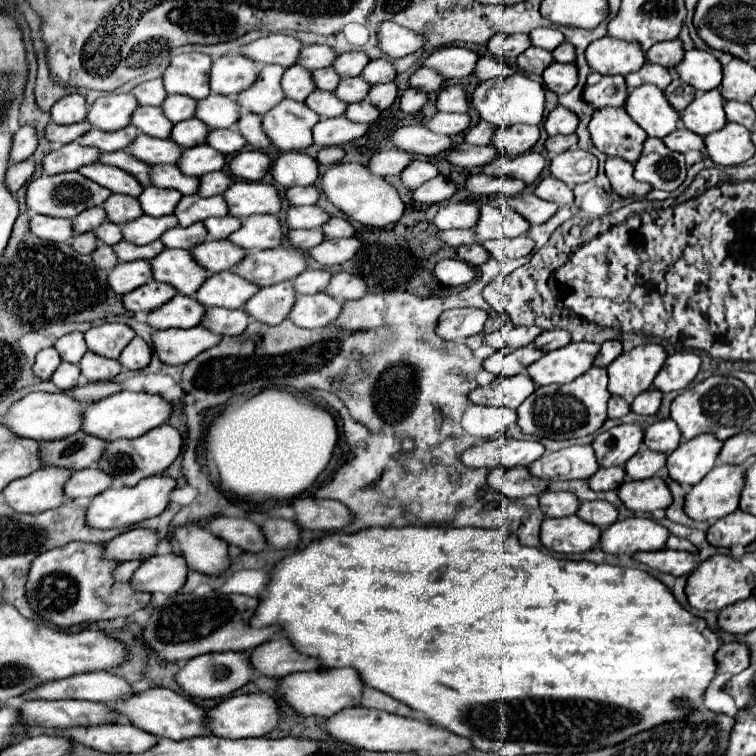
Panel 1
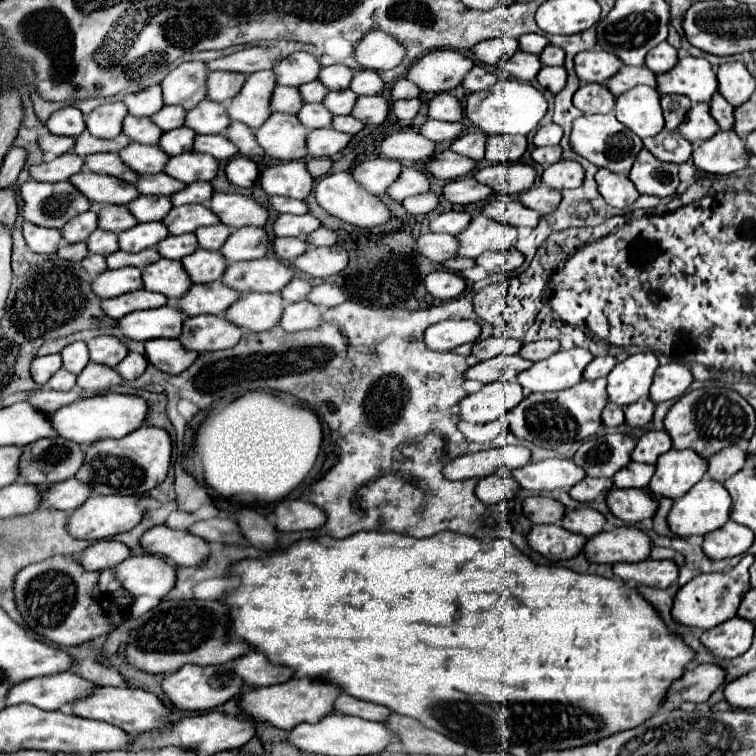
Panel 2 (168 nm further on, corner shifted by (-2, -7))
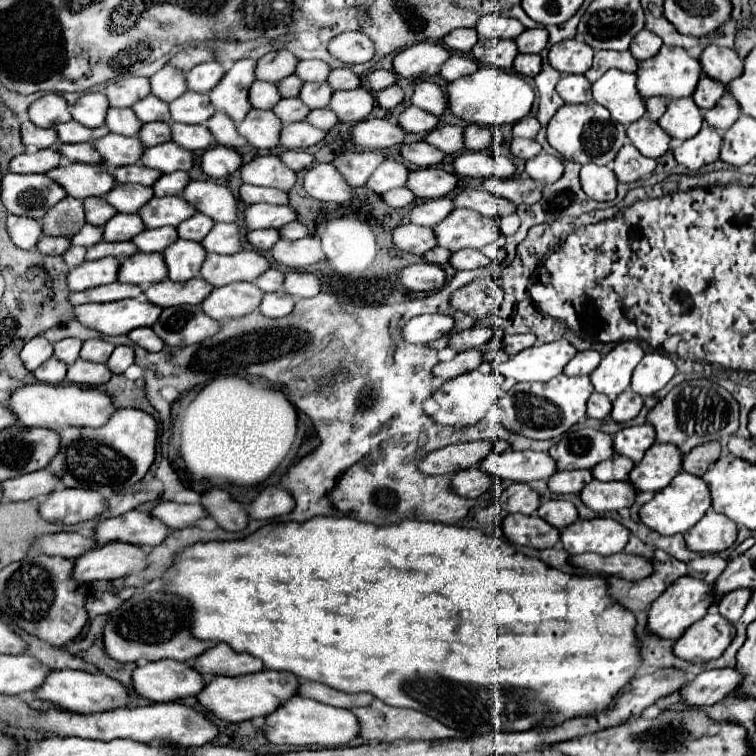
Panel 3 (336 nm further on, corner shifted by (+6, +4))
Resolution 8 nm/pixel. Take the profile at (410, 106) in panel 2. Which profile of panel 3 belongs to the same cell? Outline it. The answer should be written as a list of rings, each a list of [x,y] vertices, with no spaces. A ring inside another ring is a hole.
[[[392,84],[392,86],[388,86],[376,94],[376,100],[382,108],[394,108],[396,104],[402,102],[402,98],[404,98],[404,92],[398,84]]]

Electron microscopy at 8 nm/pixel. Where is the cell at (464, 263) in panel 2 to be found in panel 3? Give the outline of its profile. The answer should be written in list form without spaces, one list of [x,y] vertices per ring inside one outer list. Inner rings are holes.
[[[436,246],[436,248],[432,248],[430,252],[424,254],[424,260],[430,262],[430,264],[438,264],[438,266],[440,266],[440,264],[446,264],[450,256],[452,256],[450,250],[446,250],[446,248],[438,248],[438,246]]]

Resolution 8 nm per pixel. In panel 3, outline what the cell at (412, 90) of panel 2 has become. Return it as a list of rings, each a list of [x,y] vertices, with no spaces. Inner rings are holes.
[[[372,70],[366,74],[366,88],[370,92],[380,92],[382,88],[388,88],[394,82],[396,82],[394,72],[388,72],[388,70]]]

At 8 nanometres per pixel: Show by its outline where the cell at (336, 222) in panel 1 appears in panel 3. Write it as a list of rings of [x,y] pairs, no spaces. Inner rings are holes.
[[[296,220],[296,222],[290,222],[290,224],[286,224],[286,226],[282,226],[278,232],[280,232],[280,236],[286,238],[286,240],[298,240],[298,238],[308,236],[306,226],[300,224],[298,220]]]

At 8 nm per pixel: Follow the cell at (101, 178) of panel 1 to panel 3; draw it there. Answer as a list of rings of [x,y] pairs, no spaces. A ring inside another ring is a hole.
[[[64,164],[46,172],[46,176],[60,184],[68,196],[78,200],[104,196],[114,188],[112,174],[100,164]]]

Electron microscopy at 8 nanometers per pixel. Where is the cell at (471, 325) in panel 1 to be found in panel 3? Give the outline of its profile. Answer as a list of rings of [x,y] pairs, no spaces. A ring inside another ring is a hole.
[[[422,314],[412,318],[402,328],[402,338],[410,344],[428,344],[432,340],[438,340],[440,336],[448,334],[454,326],[452,316],[444,314]]]

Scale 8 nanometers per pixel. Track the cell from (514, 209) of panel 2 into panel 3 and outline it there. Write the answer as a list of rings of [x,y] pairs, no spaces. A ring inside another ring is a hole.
[[[466,188],[462,190],[456,198],[454,198],[454,206],[456,208],[470,208],[476,210],[482,216],[490,216],[490,218],[498,218],[498,216],[506,216],[512,214],[516,210],[516,206],[504,198],[494,198],[490,192],[482,190],[474,190],[474,188]]]

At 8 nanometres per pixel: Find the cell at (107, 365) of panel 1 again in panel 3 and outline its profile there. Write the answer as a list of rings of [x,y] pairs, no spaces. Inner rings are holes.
[[[78,358],[72,366],[68,366],[66,380],[74,384],[86,384],[86,386],[100,386],[110,380],[112,372],[106,364],[94,364]]]

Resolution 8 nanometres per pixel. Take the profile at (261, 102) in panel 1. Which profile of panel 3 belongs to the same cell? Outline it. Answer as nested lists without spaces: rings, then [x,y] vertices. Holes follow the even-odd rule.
[[[254,60],[234,62],[234,66],[222,76],[222,80],[210,92],[210,102],[216,108],[216,112],[228,114],[238,124],[250,110],[248,90],[254,80]]]

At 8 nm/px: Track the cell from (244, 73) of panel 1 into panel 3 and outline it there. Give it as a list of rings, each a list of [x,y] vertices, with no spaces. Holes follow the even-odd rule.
[[[216,60],[198,64],[190,72],[186,72],[188,90],[192,90],[192,92],[210,92],[218,84],[222,74],[224,74],[224,68]]]

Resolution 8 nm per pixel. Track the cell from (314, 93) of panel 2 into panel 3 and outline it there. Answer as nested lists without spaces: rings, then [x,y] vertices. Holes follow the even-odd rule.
[[[294,74],[278,82],[278,92],[280,92],[282,98],[296,98],[300,88],[302,88],[302,82]]]

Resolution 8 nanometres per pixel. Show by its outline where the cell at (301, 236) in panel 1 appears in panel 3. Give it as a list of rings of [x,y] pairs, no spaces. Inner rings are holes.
[[[252,230],[252,232],[248,232],[246,234],[246,238],[248,238],[248,242],[256,248],[256,250],[260,250],[260,252],[266,252],[266,250],[270,250],[278,240],[280,240],[280,236],[278,236],[278,230]]]

